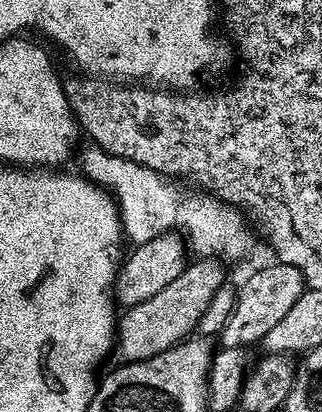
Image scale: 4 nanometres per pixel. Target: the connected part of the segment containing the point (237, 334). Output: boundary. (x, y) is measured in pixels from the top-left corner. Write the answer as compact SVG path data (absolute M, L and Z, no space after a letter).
M277 262L271 264L252 273L243 282L242 288L240 284L232 314L220 333L221 347L246 350L249 349L249 344L257 345L267 336L272 327L288 314L288 310L300 298L300 294L305 292L306 283L298 267Z

